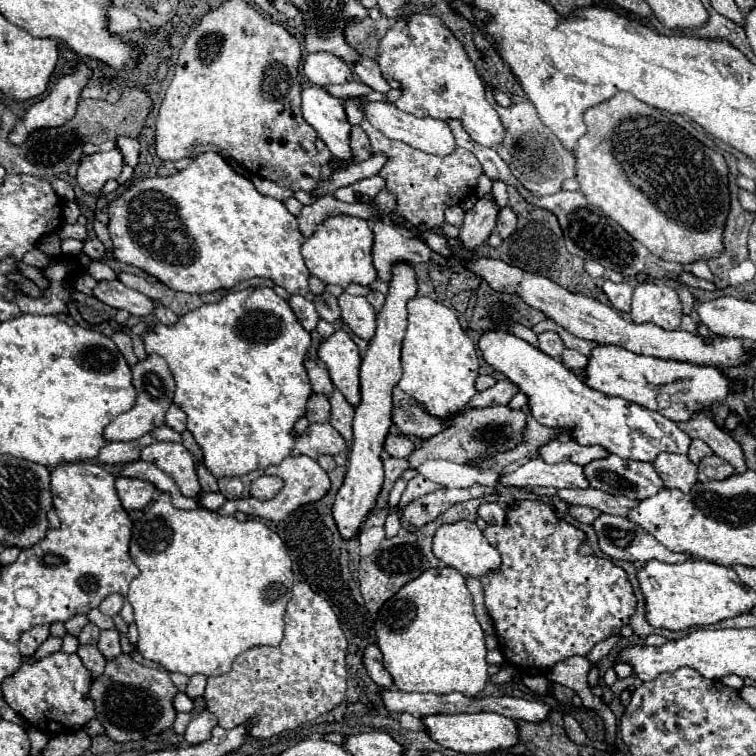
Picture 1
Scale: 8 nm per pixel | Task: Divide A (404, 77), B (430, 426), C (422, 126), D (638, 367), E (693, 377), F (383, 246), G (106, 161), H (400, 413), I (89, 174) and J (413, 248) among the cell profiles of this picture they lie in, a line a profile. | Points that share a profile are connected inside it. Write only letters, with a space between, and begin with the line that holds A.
A
B H
C
D E
F J
G I

